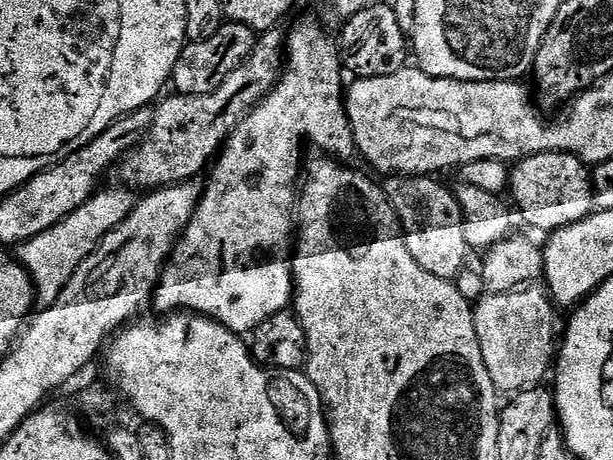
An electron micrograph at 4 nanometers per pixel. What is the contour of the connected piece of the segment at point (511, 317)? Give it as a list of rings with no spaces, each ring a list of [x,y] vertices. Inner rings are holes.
[[[531,284],[526,288],[511,290],[507,294],[484,293],[479,306],[474,307],[475,323],[479,329],[479,342],[483,346],[485,364],[500,395],[514,396],[526,390],[537,390],[548,381],[557,362],[557,338],[555,342],[555,313],[557,307],[546,289],[538,290],[538,285]]]

